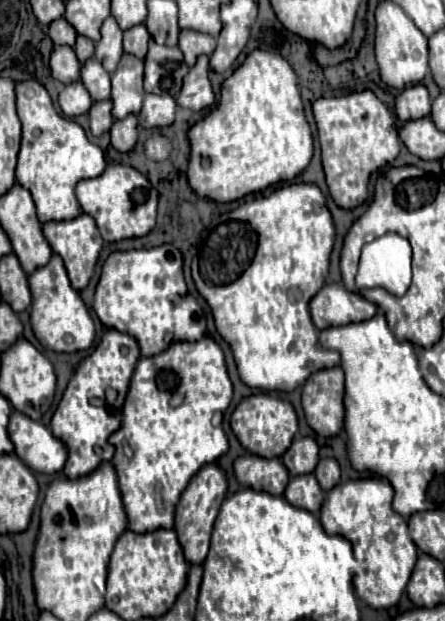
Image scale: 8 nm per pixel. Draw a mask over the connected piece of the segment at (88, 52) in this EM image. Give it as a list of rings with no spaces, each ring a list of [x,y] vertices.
[[[78,37],[76,45],[74,45],[74,51],[78,55],[78,61],[84,63],[86,59],[90,59],[94,55],[94,43],[88,37]]]

